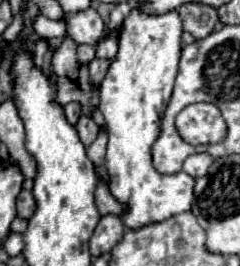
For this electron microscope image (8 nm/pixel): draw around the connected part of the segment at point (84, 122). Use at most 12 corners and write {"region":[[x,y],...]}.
{"region":[[81,115],[77,123],[85,147],[97,139],[99,127],[91,117]]}

